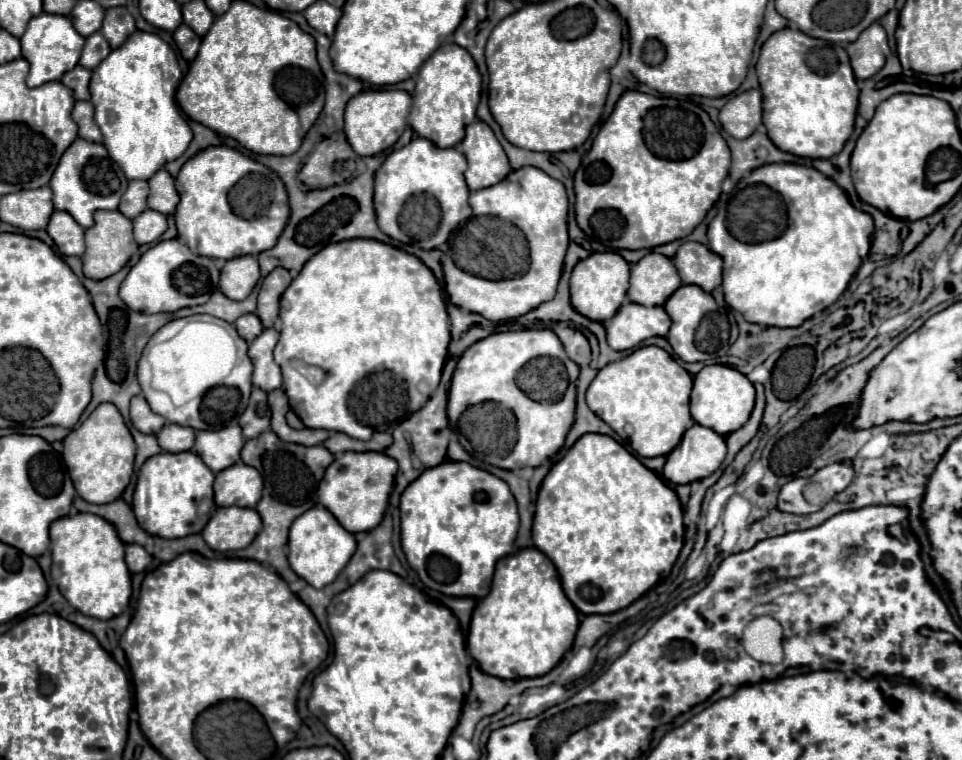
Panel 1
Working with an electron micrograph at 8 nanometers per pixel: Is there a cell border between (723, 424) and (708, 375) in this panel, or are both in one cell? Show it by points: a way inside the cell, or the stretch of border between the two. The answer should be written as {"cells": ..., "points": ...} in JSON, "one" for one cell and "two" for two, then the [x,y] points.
{"cells":"one","points":[[716,399]]}

